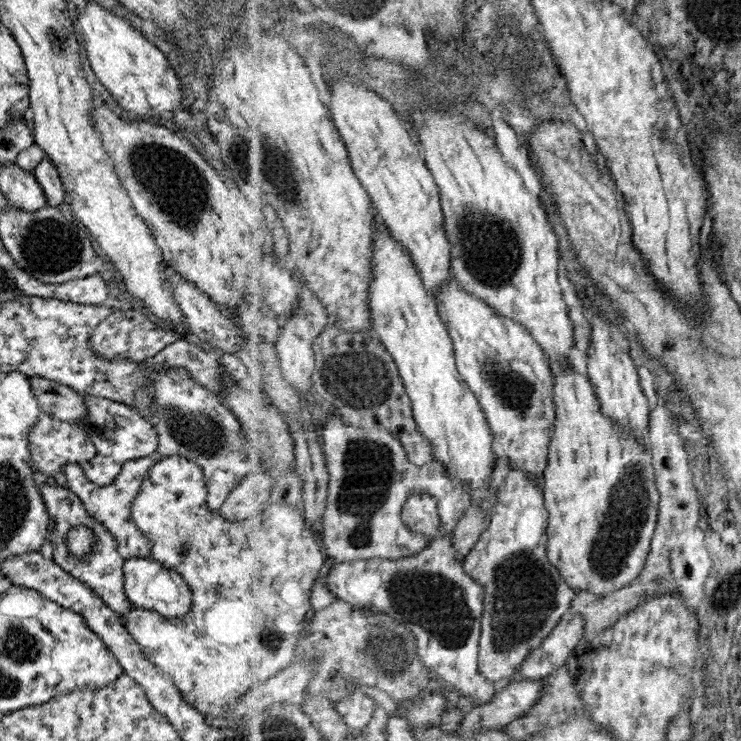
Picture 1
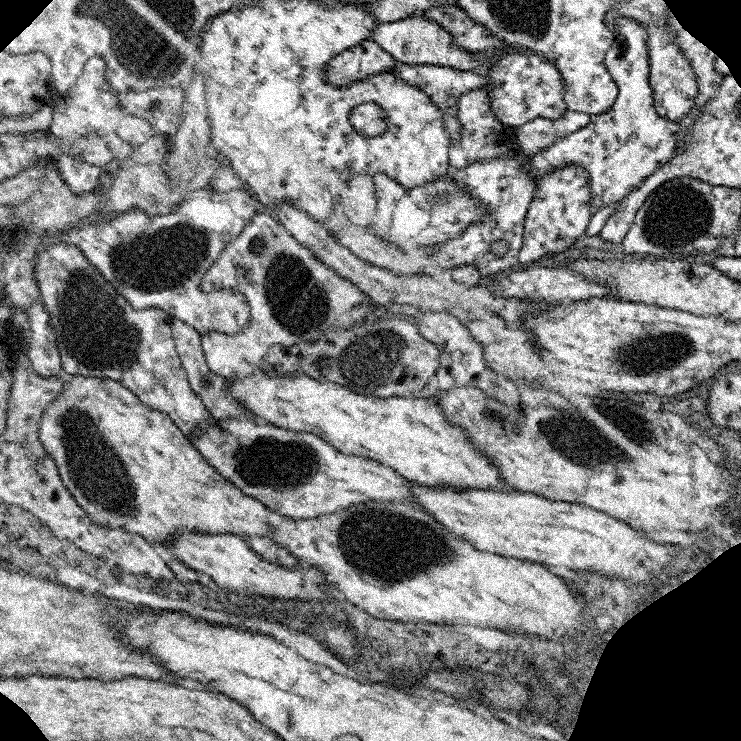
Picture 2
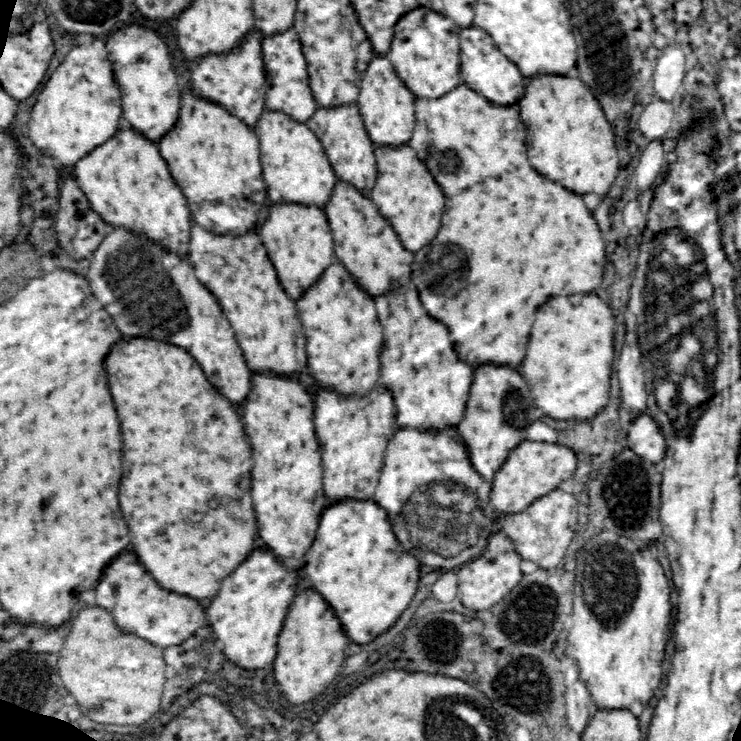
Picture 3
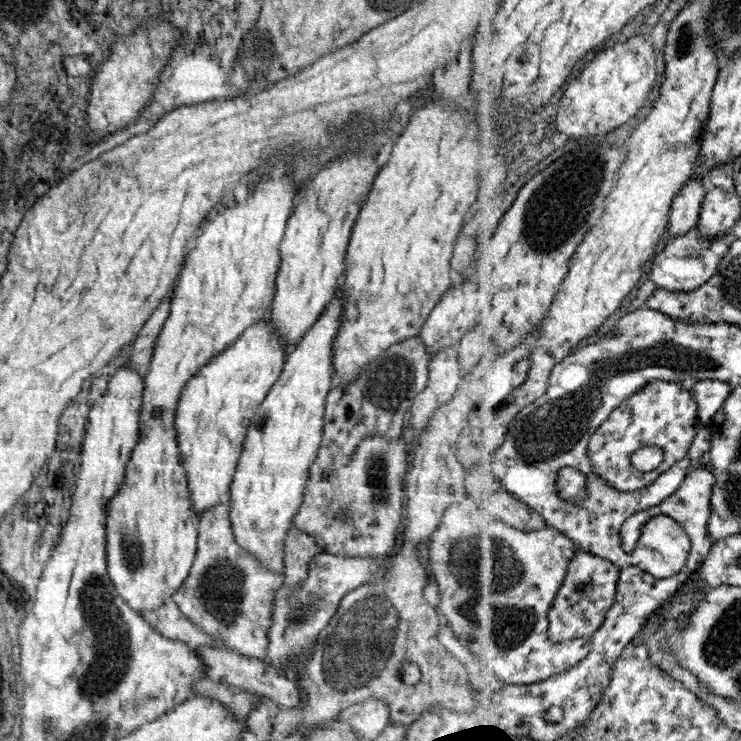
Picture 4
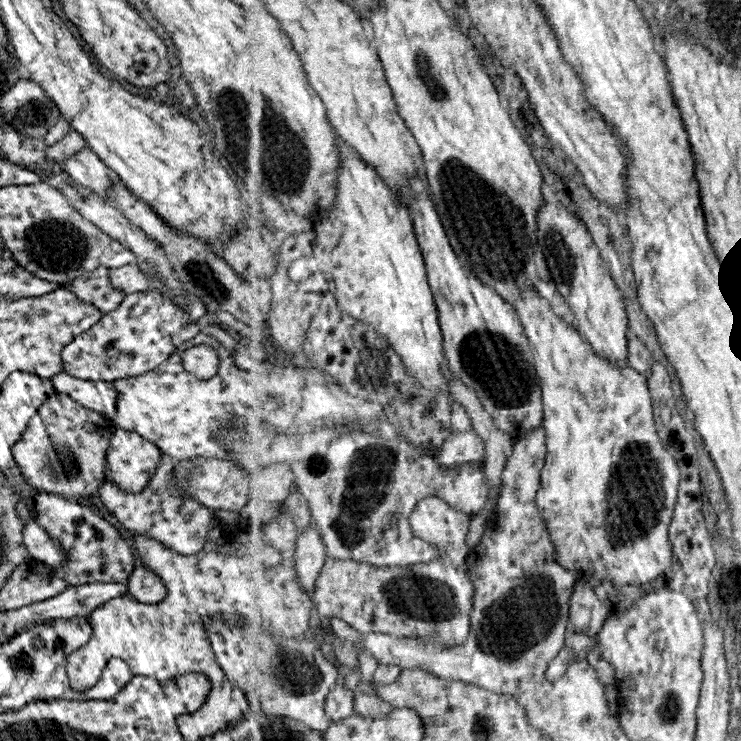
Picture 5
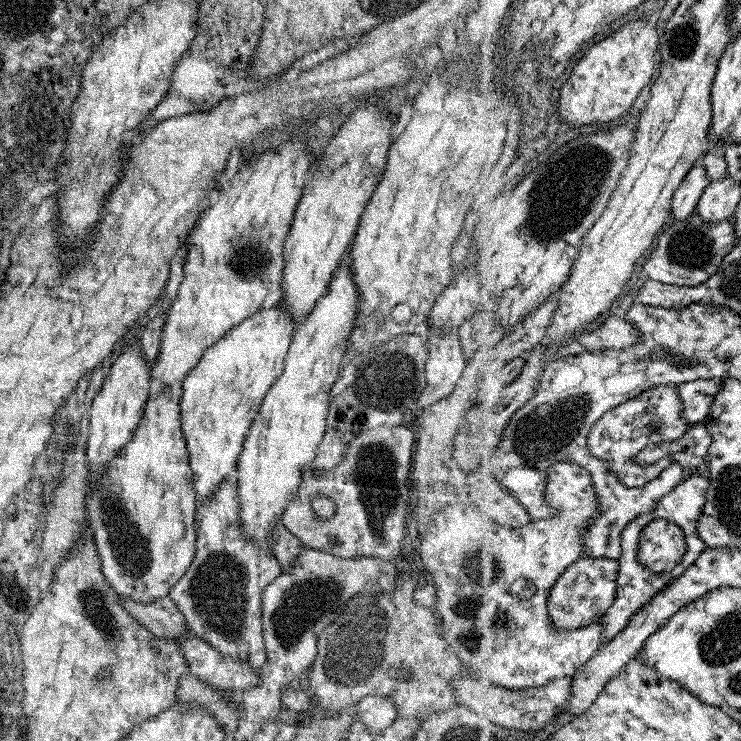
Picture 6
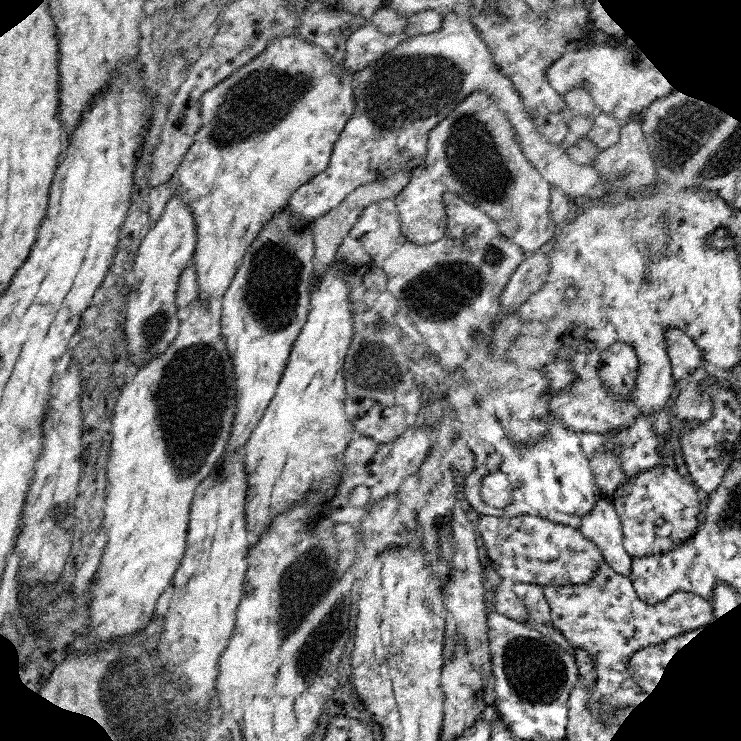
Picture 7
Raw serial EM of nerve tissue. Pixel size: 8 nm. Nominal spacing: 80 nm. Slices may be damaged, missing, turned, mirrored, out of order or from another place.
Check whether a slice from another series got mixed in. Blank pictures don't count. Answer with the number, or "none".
3

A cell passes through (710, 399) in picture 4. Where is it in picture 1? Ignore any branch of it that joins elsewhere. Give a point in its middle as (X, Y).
(64, 404)

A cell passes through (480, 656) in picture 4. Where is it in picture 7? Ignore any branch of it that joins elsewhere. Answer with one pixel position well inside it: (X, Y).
(604, 284)

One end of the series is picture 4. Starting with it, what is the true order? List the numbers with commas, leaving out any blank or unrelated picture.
4, 6, 1, 2, 7, 5

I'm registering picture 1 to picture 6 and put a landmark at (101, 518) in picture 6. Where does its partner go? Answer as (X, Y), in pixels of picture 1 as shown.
(639, 518)

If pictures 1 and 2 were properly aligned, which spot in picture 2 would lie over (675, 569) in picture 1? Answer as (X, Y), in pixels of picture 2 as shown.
(19, 464)

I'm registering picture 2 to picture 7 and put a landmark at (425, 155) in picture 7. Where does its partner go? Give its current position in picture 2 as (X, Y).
(157, 308)

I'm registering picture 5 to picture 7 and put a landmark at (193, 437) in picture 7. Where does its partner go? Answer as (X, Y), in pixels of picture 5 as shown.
(464, 206)

